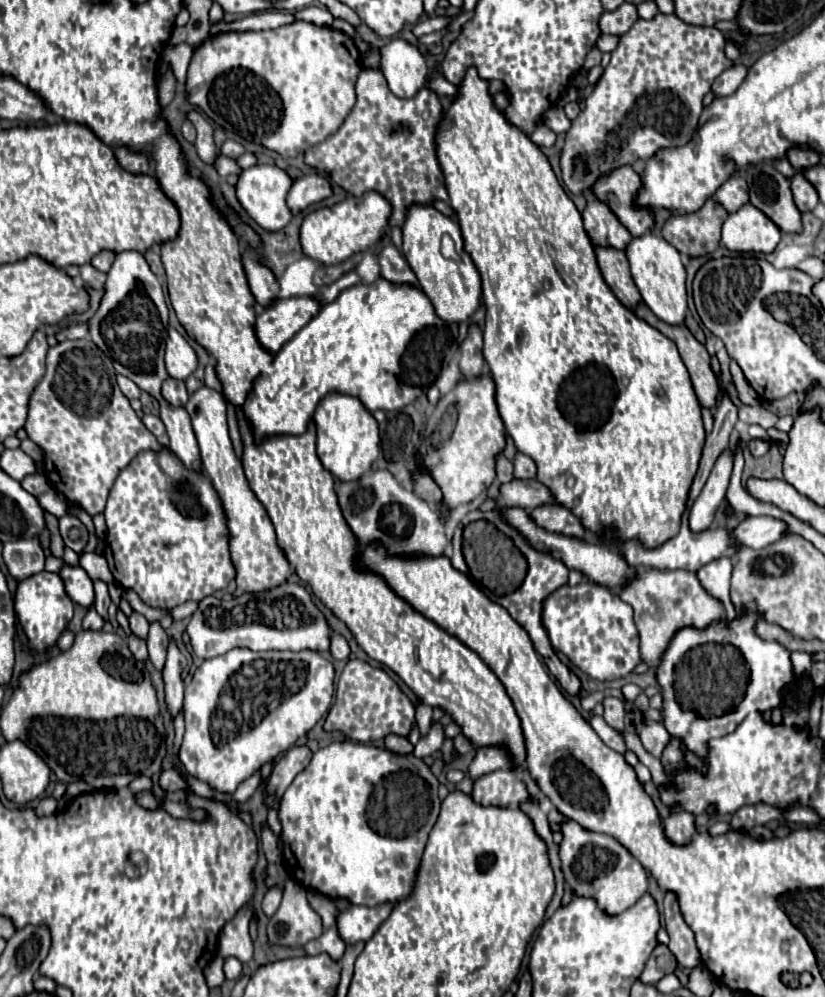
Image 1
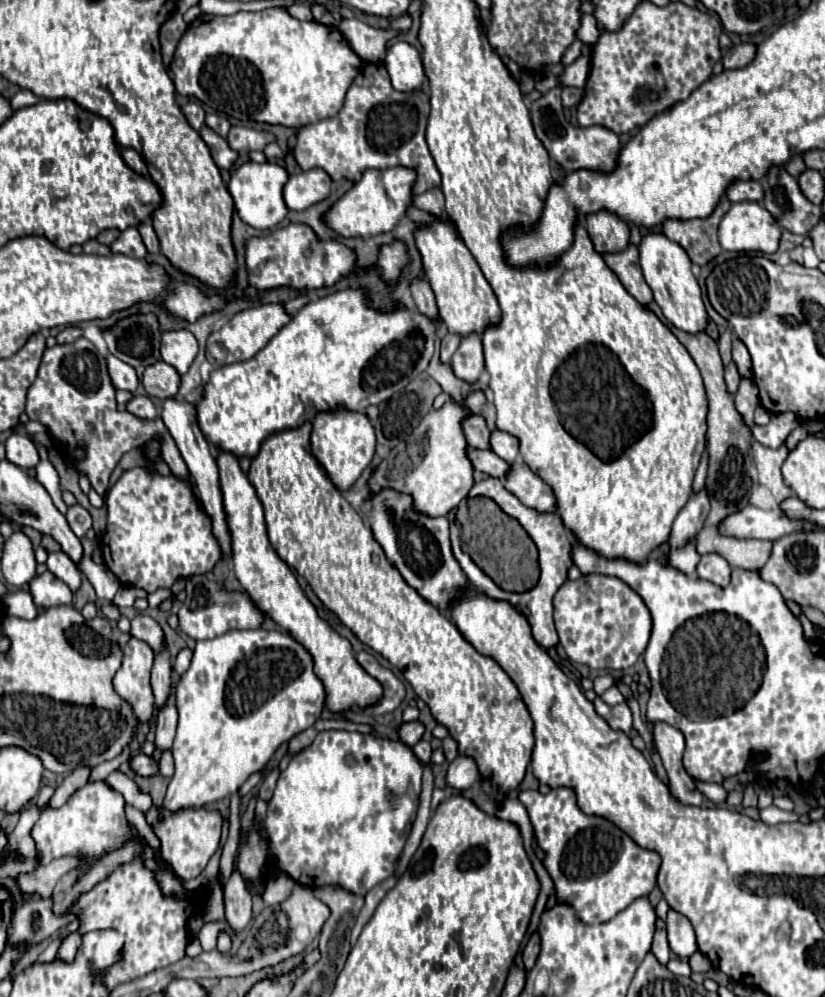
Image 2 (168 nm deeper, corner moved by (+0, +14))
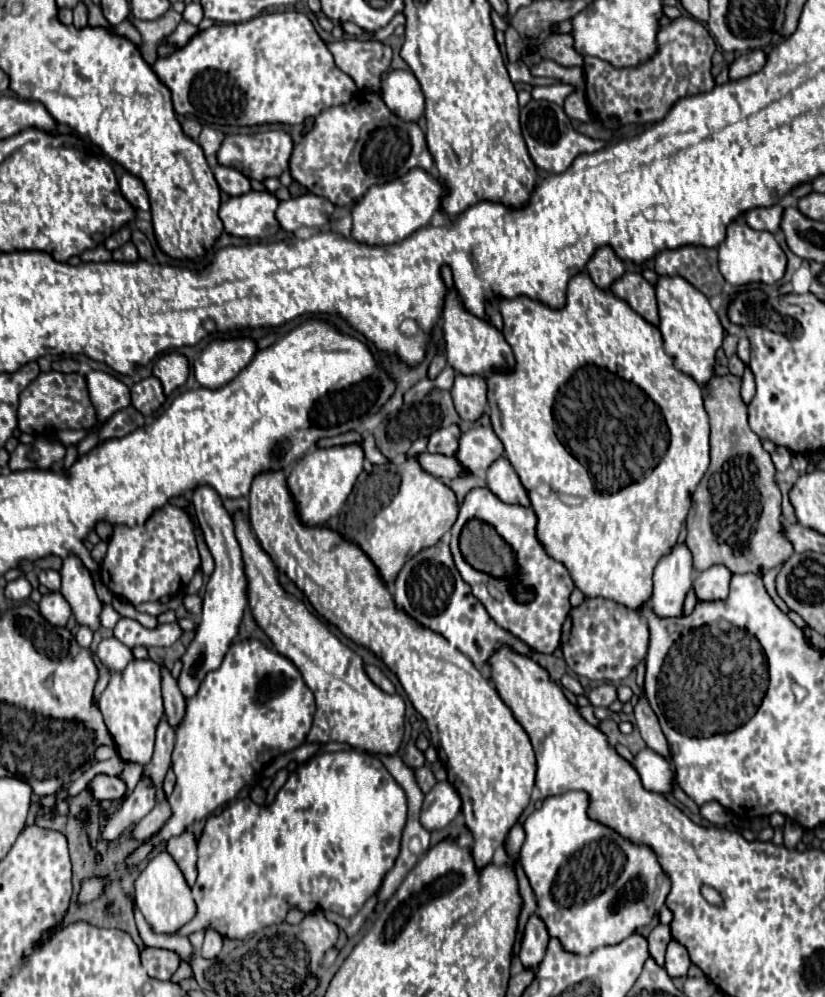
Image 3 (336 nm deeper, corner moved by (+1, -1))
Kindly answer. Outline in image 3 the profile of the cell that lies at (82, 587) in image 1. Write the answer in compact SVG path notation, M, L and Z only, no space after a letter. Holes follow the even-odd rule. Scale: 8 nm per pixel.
M39 570L39 572L37 572L37 578L39 578L39 582L41 582L43 586L47 586L47 588L53 590L53 592L57 592L57 590L61 588L61 576L59 576L59 572L55 572L55 570Z

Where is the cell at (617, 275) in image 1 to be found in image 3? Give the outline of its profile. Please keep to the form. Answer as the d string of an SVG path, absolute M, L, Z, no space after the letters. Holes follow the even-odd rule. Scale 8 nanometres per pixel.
M625 272L613 286L611 292L627 302L639 316L653 326L659 326L659 310L655 300L655 288L637 272Z

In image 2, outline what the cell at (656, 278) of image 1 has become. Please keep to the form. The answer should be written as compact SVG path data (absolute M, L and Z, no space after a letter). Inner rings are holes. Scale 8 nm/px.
M646 233L642 241L638 243L640 251L640 267L644 273L644 279L648 287L654 293L654 301L660 305L664 317L678 329L688 331L688 333L698 333L704 331L706 327L706 309L702 301L702 291L700 285L696 283L696 277L692 275L692 261L684 253L680 245L664 237L664 233Z

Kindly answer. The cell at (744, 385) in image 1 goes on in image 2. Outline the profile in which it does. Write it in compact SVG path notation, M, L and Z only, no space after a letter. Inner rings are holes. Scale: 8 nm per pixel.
M734 337L734 343L732 343L732 359L738 367L738 373L740 377L744 379L750 379L752 377L752 367L750 367L750 355L748 355L748 349L744 347L744 343L740 343L736 337Z

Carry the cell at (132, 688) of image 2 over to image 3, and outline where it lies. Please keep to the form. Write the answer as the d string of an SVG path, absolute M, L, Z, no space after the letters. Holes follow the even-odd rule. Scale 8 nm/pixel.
M133 660L123 672L111 676L107 688L99 698L99 710L113 736L117 754L123 762L147 764L153 756L155 728L163 718L161 698L161 668L153 660Z

